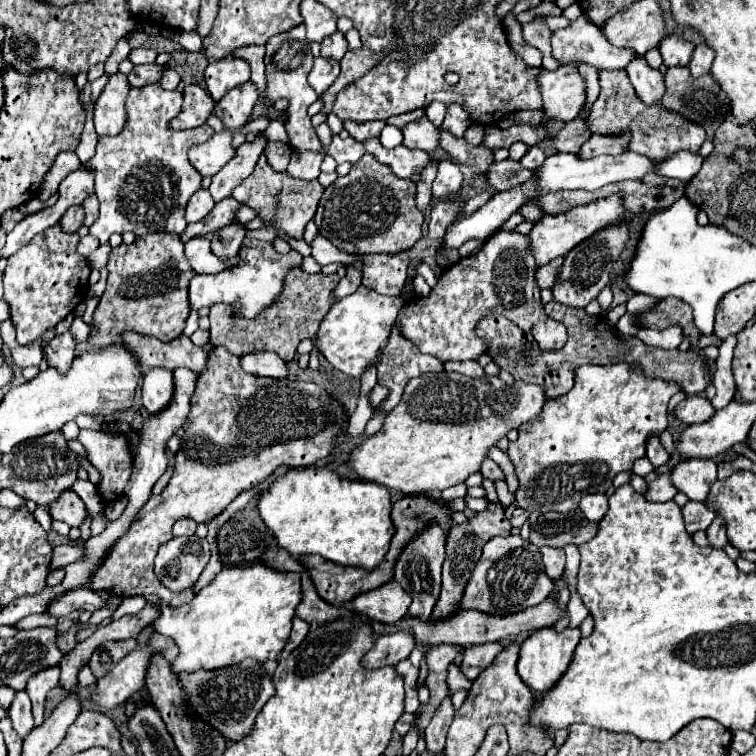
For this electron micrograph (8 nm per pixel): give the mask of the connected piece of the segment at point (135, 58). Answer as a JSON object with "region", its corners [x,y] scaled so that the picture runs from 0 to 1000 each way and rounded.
{"region":[[[176,63],[171,69],[173,85],[197,85],[197,82],[205,82],[205,74],[208,74],[208,69],[194,66],[194,63]]]}

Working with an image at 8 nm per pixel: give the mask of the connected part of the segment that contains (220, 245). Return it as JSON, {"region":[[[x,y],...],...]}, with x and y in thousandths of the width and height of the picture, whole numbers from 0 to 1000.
{"region":[[[313,295],[294,302],[280,316],[280,333],[291,344],[308,341],[315,336],[325,307],[325,302]]]}

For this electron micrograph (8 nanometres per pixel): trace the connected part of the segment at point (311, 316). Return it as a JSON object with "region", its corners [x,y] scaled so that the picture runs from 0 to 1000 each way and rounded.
{"region":[[[393,352],[377,362],[377,378],[372,384],[372,392],[366,392],[366,402],[358,402],[351,413],[345,413],[345,418],[327,423],[321,418],[311,418],[303,402],[282,402],[276,413],[279,455],[295,458],[311,471],[356,463],[369,468],[377,479],[385,479],[393,468],[393,455],[403,447],[417,447],[422,426],[440,402],[438,384],[446,378],[446,373],[446,362],[406,362]]]}

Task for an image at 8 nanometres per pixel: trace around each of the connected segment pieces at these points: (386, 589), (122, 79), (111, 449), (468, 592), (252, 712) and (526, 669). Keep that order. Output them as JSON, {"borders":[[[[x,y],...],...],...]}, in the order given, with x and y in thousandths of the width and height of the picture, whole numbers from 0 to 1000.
{"borders":[[[[515,767],[504,778],[472,786],[464,794],[464,802],[470,810],[488,815],[491,820],[507,823],[507,825],[522,825],[528,817],[538,812],[544,794],[536,786],[536,780],[522,770]]],[[[152,98],[126,132],[123,161],[128,180],[155,180],[165,164],[165,130],[171,122],[168,101]]],[[[107,569],[104,585],[115,598],[115,608],[134,627],[128,651],[136,667],[152,664],[157,656],[163,656],[165,640],[173,630],[176,601],[171,582],[163,574],[147,574],[136,569]]],[[[676,706],[668,712],[652,712],[642,720],[639,735],[631,743],[604,802],[634,807],[652,815],[671,815],[716,799],[716,794],[721,794],[729,783],[729,778],[731,770],[721,759],[713,728],[689,709]]],[[[324,873],[316,881],[303,881],[295,886],[263,886],[255,892],[242,889],[237,902],[245,907],[250,937],[263,947],[274,950],[300,979],[316,979],[332,968],[337,947],[345,942],[351,929],[361,921],[361,902],[348,886],[348,878],[337,873]]],[[[713,831],[710,836],[702,836],[700,844],[689,852],[689,862],[687,862],[684,886],[689,899],[710,918],[718,918],[726,910],[731,910],[734,902],[747,889],[747,884],[753,881],[753,873],[758,870],[758,860],[766,844],[769,844],[766,831],[747,831],[745,836],[737,836],[734,831]]]]}

